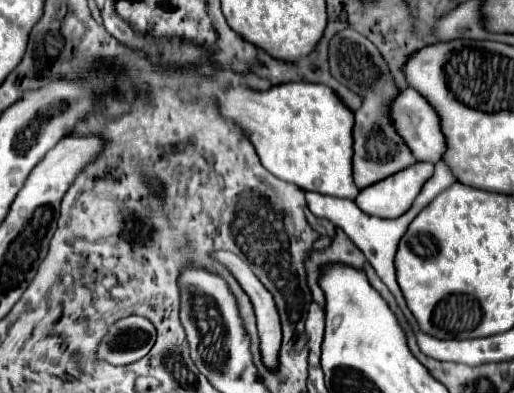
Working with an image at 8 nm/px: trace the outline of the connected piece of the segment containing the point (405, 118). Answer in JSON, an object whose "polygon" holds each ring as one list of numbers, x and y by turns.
{"polygon":[[404,89,400,91,400,95,396,95,396,99,392,101,390,107,390,115,392,115,392,123,394,127,400,131,400,137,404,139,404,143,408,143,412,155,416,155,418,161,430,161,430,163,438,163,446,145,444,145,444,135,440,131,440,121,436,111,428,105,428,101,414,89]]}

